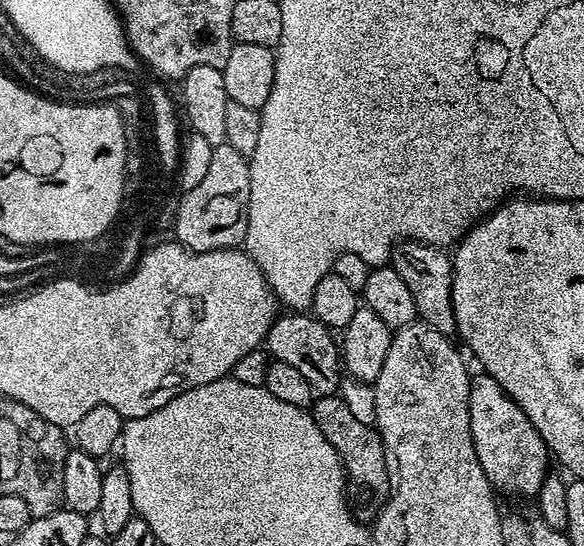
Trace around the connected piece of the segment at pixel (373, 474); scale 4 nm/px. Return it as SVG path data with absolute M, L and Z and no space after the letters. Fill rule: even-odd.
M339 394L316 395L309 411L311 417L317 422L321 434L329 438L333 450L337 450L339 459L343 462L345 480L353 493L354 503L356 500L361 507L374 509L386 501L383 499L387 496L389 453L383 447L383 439L380 438L378 431L372 425L361 422L351 409L351 404L343 401L341 397L342 395ZM353 491L355 491L355 496Z

